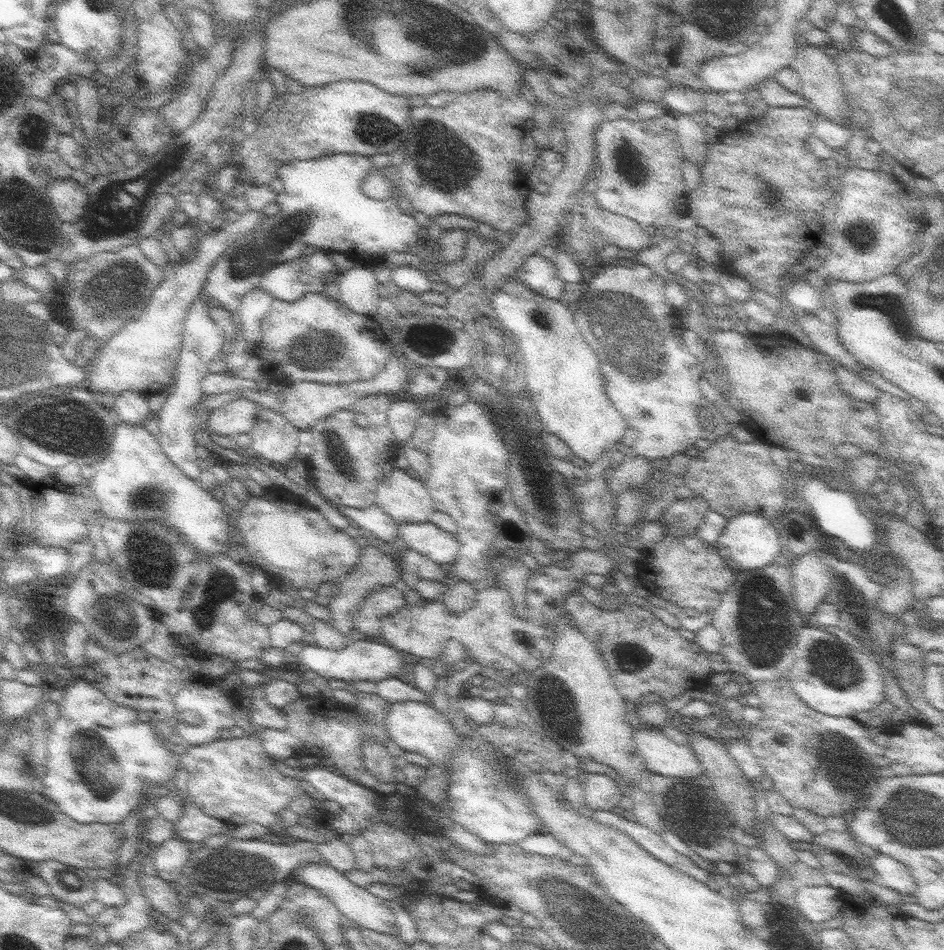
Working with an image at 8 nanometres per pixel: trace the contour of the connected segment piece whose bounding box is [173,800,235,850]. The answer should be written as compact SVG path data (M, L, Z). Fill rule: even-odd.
M191 800L183 802L183 806L185 806L185 814L181 818L173 816L175 832L179 838L189 842L195 850L197 850L197 844L207 840L209 836L215 836L215 834L219 836L225 830L235 830L231 822L223 822L223 820L217 820L199 812L199 808Z

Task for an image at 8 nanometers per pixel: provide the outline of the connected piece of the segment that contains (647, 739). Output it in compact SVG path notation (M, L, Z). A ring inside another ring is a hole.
M637 726L631 734L635 750L641 752L647 770L667 778L697 778L705 774L703 764L697 760L689 746L679 746L665 738L661 730Z

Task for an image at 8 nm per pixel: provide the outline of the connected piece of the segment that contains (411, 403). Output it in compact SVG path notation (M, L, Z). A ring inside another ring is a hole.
M395 398L391 402L391 406L387 410L387 422L395 434L397 446L403 446L405 442L411 440L421 414L423 414L423 408L419 406L419 400Z

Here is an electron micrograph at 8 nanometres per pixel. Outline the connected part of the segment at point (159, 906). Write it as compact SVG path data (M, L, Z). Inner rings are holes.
M145 872L139 874L139 882L141 882L141 890L147 896L149 904L153 906L153 910L161 912L169 920L181 922L181 916L187 912L187 908L183 902L179 902L177 892L169 886L169 882L165 882L157 874L149 876Z

